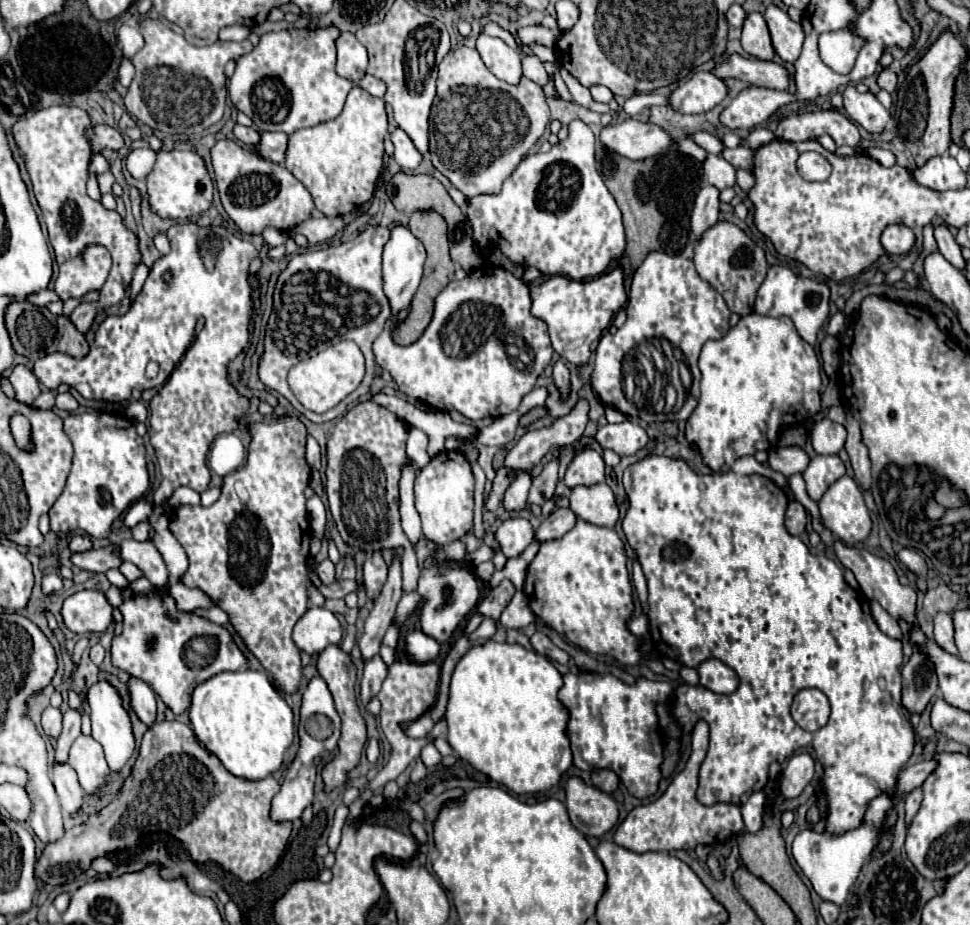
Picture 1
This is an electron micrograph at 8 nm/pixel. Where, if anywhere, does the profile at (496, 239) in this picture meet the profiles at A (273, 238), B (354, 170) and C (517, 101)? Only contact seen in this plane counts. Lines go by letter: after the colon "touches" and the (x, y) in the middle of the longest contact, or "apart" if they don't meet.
A: apart
B: apart
C: touches (503, 182)

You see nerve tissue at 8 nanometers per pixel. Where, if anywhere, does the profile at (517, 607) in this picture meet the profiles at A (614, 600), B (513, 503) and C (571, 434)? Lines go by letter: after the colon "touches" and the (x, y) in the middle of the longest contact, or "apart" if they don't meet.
A: touches (528, 604)
B: apart
C: apart

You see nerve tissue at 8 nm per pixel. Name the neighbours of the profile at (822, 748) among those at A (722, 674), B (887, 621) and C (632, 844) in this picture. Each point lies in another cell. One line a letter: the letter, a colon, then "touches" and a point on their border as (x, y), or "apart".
A: touches (730, 668)
B: touches (878, 625)
C: touches (699, 769)

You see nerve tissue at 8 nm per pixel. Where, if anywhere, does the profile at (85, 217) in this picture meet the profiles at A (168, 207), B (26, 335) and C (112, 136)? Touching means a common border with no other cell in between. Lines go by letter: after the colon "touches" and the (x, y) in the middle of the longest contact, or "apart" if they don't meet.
A: apart
B: touches (75, 326)
C: touches (87, 138)

